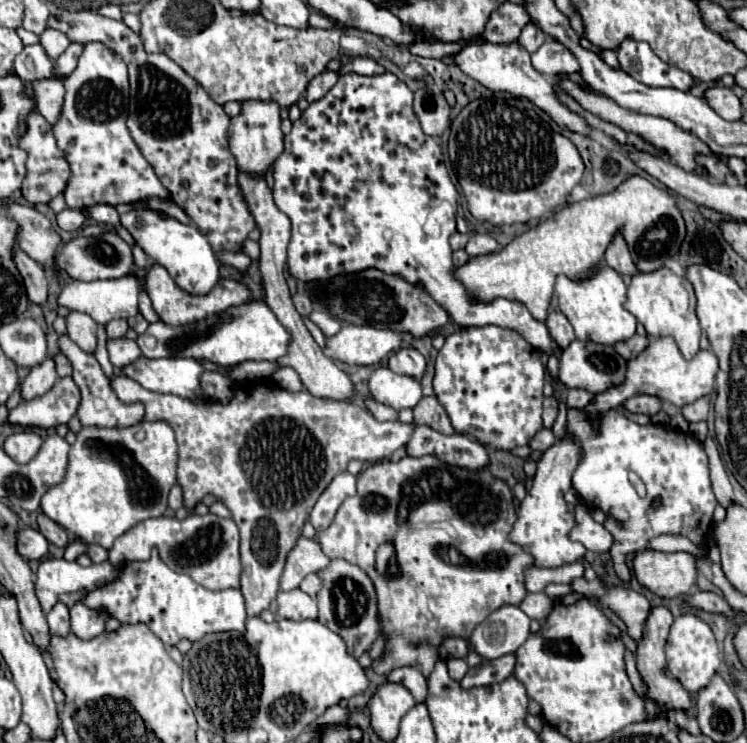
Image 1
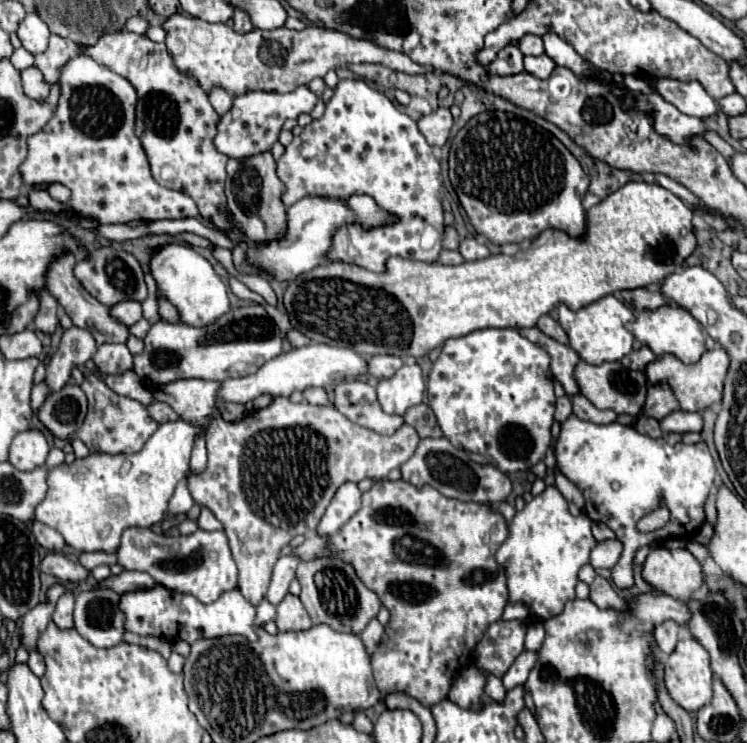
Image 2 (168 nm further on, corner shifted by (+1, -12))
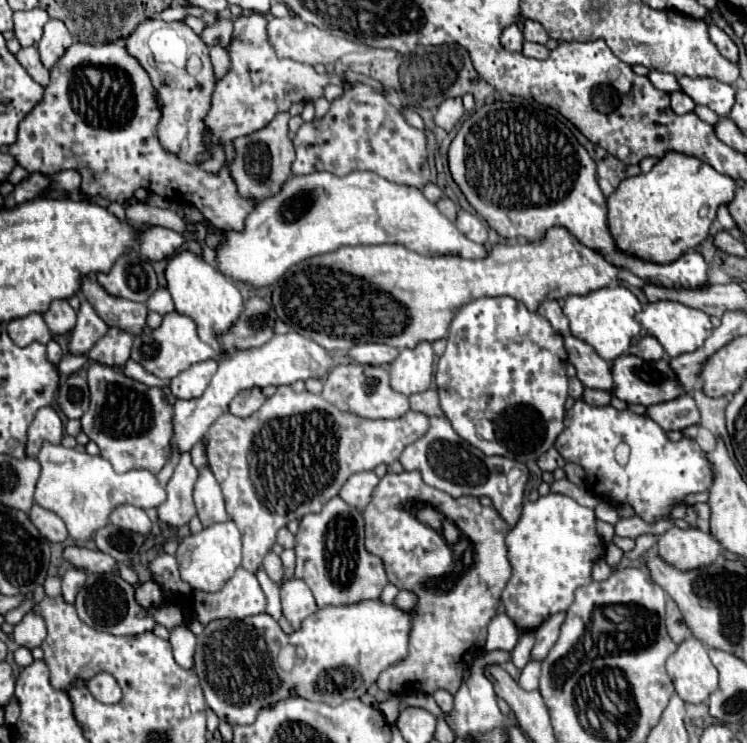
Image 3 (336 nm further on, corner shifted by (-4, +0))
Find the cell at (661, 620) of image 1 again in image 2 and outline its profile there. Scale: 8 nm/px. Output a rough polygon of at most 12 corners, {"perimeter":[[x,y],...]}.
{"perimeter":[[664,620],[656,628],[660,652],[674,652],[680,626]]}

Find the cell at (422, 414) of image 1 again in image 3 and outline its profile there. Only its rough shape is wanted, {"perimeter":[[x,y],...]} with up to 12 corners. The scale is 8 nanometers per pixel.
{"perimeter":[[435,390],[411,394],[411,410],[443,416]]}

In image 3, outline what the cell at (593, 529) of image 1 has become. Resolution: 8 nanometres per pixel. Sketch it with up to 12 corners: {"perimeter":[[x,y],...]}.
{"perimeter":[[639,516],[619,518],[615,534],[621,538],[637,538],[651,532]]}

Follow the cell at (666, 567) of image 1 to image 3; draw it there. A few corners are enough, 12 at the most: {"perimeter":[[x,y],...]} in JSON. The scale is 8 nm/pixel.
{"perimeter":[[673,526],[657,542],[667,564],[703,568],[719,542],[699,528]]}

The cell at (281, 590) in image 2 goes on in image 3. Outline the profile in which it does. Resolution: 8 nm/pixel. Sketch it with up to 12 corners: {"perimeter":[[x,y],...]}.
{"perimeter":[[269,552],[263,568],[273,582],[283,580],[283,562],[279,554]]}

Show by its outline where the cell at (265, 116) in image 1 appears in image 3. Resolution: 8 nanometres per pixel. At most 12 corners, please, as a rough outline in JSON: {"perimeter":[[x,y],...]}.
{"perimeter":[[263,14],[239,16],[205,124],[235,140],[293,102],[335,72],[279,60]]}

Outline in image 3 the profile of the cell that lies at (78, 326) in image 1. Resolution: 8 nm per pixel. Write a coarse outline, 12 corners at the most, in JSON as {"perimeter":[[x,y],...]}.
{"perimeter":[[87,300],[69,334],[69,354],[89,352],[109,330]]}

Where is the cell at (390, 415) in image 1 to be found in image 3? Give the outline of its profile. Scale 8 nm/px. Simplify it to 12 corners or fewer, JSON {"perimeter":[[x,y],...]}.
{"perimeter":[[335,366],[321,396],[361,418],[401,418],[383,366]]}

